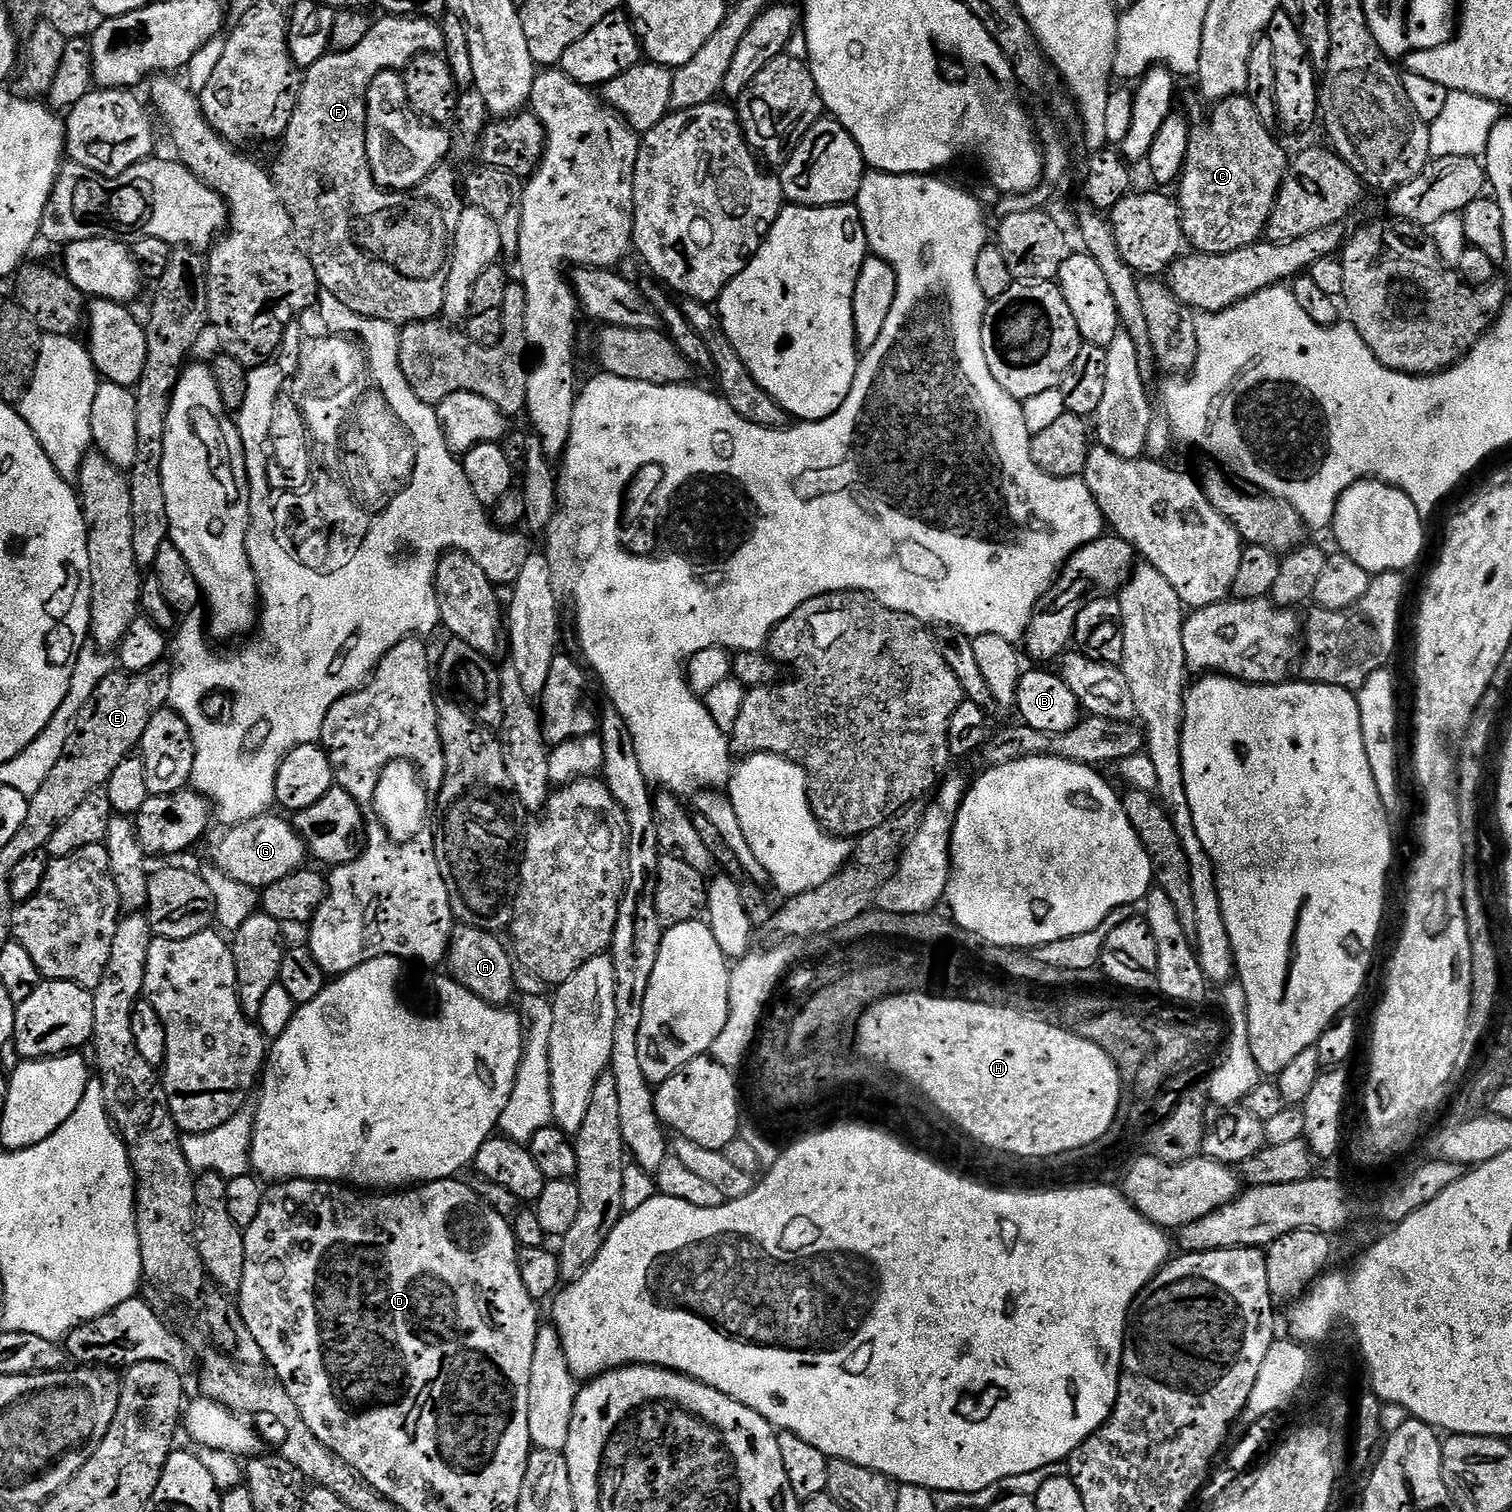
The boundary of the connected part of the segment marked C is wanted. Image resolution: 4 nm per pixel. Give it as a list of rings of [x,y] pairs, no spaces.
[[[1247,95],[1227,96],[1226,99],[1219,101],[1215,105],[1216,108],[1212,112],[1212,117],[1205,122],[1201,128],[1193,127],[1191,129],[1191,138],[1186,154],[1186,162],[1184,163],[1184,171],[1181,172],[1178,181],[1178,189],[1180,188],[1180,196],[1178,195],[1178,203],[1180,205],[1180,221],[1182,222],[1182,230],[1184,231],[1184,239],[1190,245],[1193,244],[1195,251],[1200,254],[1209,256],[1217,256],[1218,254],[1230,254],[1234,250],[1242,250],[1246,246],[1257,243],[1265,235],[1268,227],[1268,219],[1274,206],[1276,205],[1276,195],[1280,192],[1280,187],[1284,181],[1284,176],[1288,172],[1290,156],[1284,153],[1284,148],[1278,141],[1272,137],[1272,132],[1268,129],[1269,125],[1258,114],[1255,103],[1249,100]]]

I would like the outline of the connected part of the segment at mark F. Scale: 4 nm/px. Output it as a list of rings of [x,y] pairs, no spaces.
[[[391,14],[381,17],[354,50],[329,51],[303,73],[298,106],[294,106],[294,118],[290,118],[290,126],[282,137],[284,149],[270,171],[292,225],[296,227],[297,237],[314,266],[317,285],[323,291],[325,288],[331,299],[344,305],[349,312],[357,312],[361,318],[403,326],[443,313],[450,259],[450,220],[432,200],[454,199],[456,176],[447,172],[447,167],[438,167],[414,194],[385,190],[374,182],[366,152],[366,94],[370,82],[374,82],[380,72],[400,72],[419,56],[443,53],[446,46],[444,29],[435,19]]]

